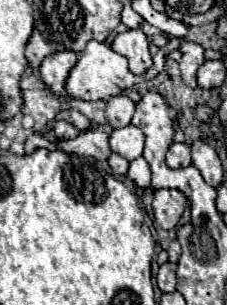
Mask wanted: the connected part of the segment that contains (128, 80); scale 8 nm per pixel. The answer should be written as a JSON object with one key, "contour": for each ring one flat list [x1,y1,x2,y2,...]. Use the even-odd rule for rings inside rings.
{"contour":[[173,38,169,40,166,47,160,48,160,51,152,57,153,66,140,76,134,76,128,69,128,63,122,55,112,51,108,43,98,43,90,41,90,45,84,49,84,55,78,59,78,63,72,67,68,79,66,79,66,93,74,99,84,99,84,101,108,101,114,95,124,93,132,85,150,80,164,70,166,60,164,57,173,50,177,50,180,45,180,39]]}

